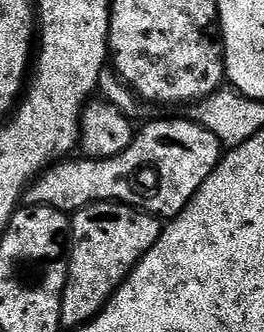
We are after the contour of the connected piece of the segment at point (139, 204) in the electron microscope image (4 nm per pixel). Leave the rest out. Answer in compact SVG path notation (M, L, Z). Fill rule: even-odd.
M197 120L190 121L154 121L151 125L139 128L130 140L130 146L111 157L91 159L85 155L73 159L62 159L38 174L30 183L24 194L26 205L43 205L56 211L73 215L79 209L95 205L101 201L116 201L120 205L131 205L141 209L143 213L151 213L159 219L172 219L190 202L192 195L200 191L204 179L212 175L212 171L224 156L224 146Z

